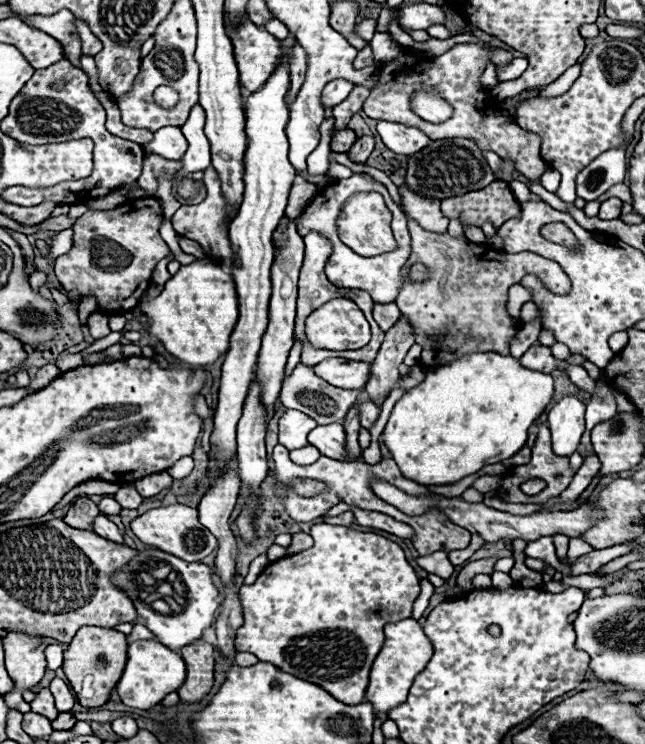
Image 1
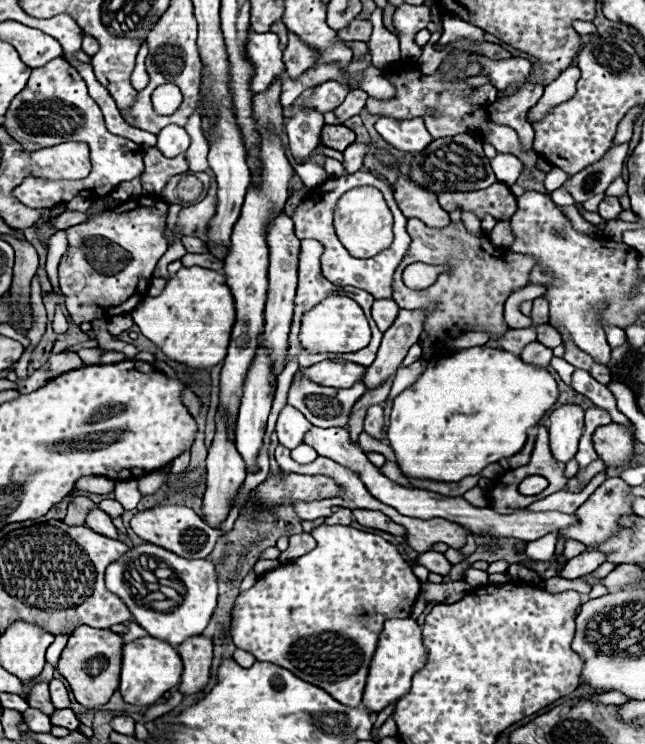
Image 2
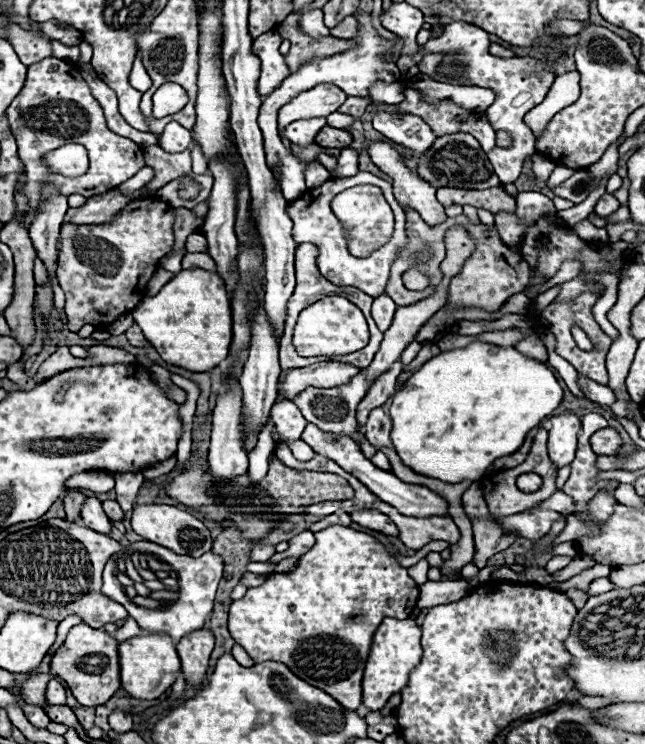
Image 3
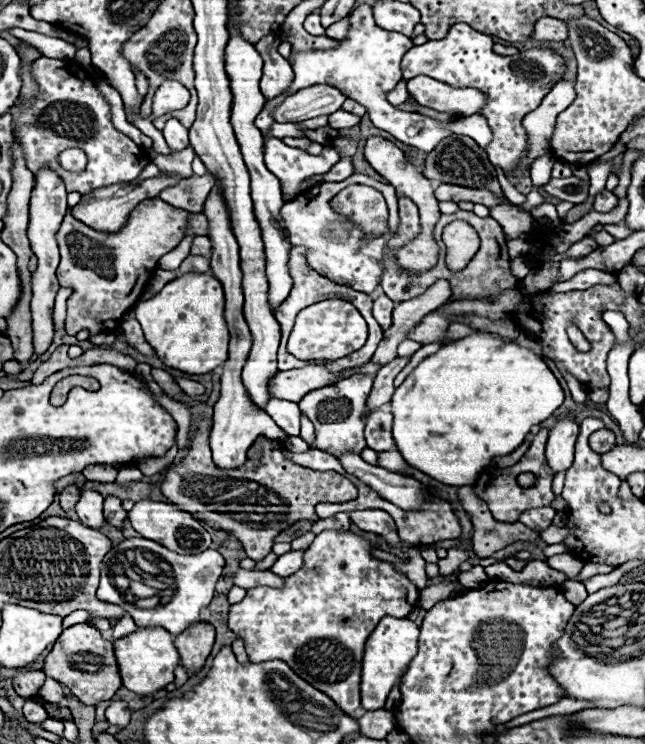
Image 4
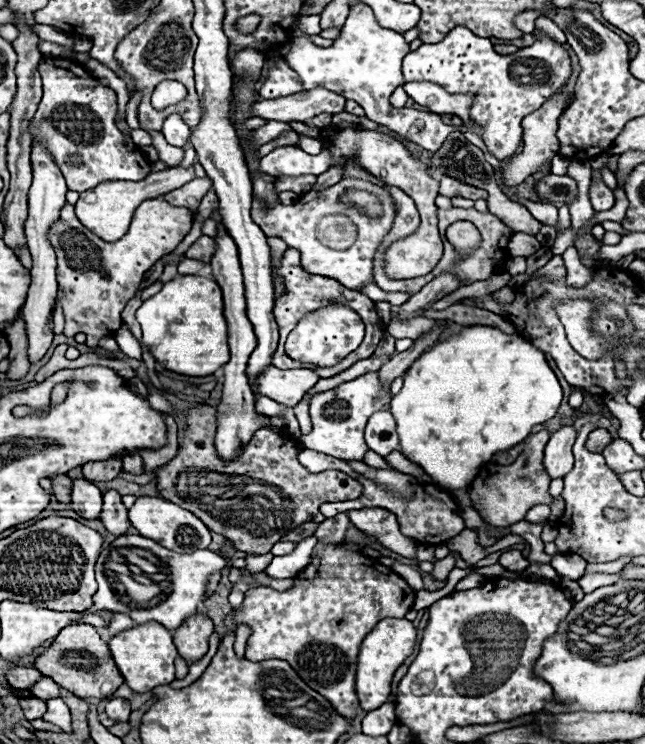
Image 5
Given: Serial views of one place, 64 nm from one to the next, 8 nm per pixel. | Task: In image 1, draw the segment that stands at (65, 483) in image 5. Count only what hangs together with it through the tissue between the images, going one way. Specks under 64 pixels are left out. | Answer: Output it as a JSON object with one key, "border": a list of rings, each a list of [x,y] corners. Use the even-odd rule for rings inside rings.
{"border":[[[80,498],[80,500],[76,500],[76,502],[70,506],[68,514],[64,516],[64,522],[66,522],[68,526],[92,530],[92,526],[90,526],[90,524],[92,524],[92,518],[96,518],[98,514],[100,514],[100,510],[98,510],[98,506],[96,506],[92,500]]]}

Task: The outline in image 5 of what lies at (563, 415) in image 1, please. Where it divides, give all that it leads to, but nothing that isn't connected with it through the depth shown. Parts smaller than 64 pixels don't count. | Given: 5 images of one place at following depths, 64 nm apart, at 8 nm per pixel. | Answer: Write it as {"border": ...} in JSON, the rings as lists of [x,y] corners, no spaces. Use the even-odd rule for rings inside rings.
{"border":[[[562,426],[560,430],[550,434],[550,440],[544,450],[544,468],[552,480],[564,478],[572,470],[574,440],[576,440],[576,430],[572,426]]]}

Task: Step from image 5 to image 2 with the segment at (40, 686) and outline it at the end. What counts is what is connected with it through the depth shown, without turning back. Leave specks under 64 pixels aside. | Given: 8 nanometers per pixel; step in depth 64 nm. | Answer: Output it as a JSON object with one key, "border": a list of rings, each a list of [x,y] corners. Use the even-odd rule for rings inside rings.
{"border":[[[50,680],[50,698],[52,698],[52,704],[56,708],[68,708],[70,706],[70,700],[68,700],[68,690],[66,686],[60,682],[60,680]]]}

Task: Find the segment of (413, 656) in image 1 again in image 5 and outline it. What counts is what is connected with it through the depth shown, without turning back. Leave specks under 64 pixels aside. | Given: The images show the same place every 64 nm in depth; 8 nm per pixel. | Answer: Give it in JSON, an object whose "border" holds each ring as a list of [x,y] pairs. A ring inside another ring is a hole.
{"border":[[[384,618],[366,634],[366,640],[360,644],[358,668],[356,668],[356,694],[362,710],[366,712],[376,710],[390,696],[390,684],[394,672],[412,654],[414,642],[416,642],[416,628],[412,626],[412,622],[404,618]]]}

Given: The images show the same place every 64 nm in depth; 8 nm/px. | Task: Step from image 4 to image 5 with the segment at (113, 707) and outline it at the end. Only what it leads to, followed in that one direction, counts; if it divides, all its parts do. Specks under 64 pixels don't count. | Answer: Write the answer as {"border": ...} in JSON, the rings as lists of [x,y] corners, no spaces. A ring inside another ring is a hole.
{"border":[[[110,698],[106,702],[106,714],[108,718],[114,718],[118,722],[126,722],[128,716],[130,716],[130,702],[124,700],[124,698]]]}

